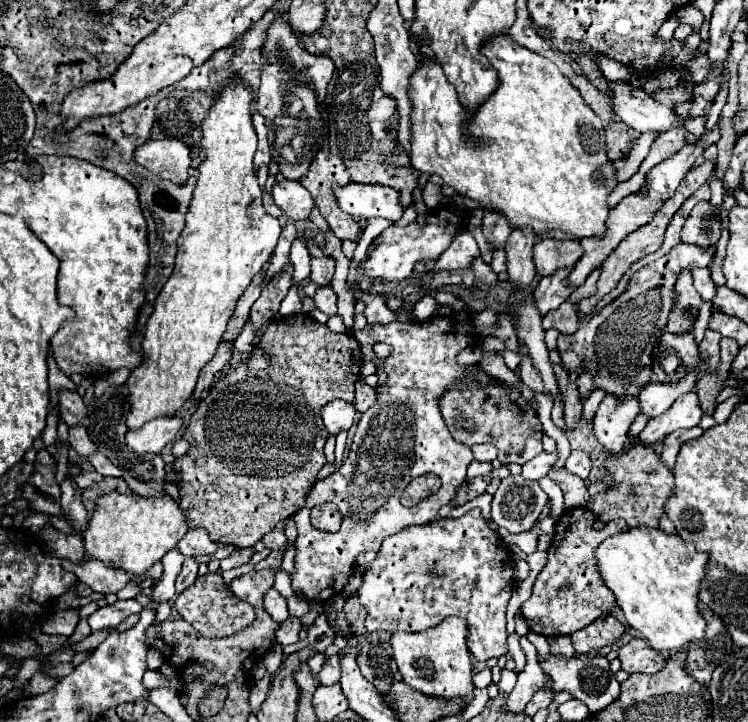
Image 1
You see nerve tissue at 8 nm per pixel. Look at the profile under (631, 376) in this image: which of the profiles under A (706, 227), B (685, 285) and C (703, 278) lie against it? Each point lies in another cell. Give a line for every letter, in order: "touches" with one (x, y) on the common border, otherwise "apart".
A: touches (697, 245)
B: touches (674, 295)
C: touches (699, 267)

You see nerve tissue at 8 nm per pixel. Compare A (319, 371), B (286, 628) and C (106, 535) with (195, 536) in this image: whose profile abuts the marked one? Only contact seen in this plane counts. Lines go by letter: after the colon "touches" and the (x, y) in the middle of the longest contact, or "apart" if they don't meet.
A: touches (206, 533)
B: apart
C: touches (182, 538)

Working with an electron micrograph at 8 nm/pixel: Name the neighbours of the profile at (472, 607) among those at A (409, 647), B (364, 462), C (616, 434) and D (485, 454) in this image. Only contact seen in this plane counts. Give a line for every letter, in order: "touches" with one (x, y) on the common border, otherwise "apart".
A: touches (438, 624)
B: touches (401, 530)
C: apart
D: apart

